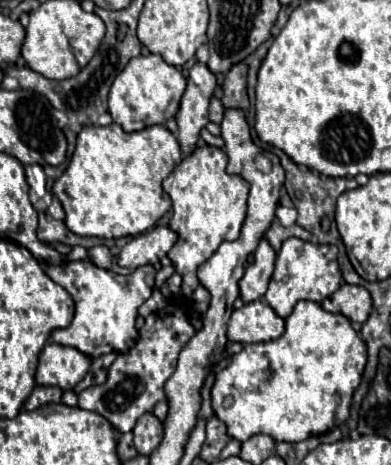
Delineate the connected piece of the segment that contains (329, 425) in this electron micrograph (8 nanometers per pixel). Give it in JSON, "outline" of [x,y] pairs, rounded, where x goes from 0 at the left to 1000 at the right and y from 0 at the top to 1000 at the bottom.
{"outline":[[[765,647],[749,673],[729,686],[729,716],[714,729],[621,742],[621,755],[596,763],[591,785],[555,802],[540,837],[545,880],[581,914],[581,931],[606,948],[632,948],[642,935],[678,931],[703,948],[760,953],[836,931],[887,905],[898,858],[923,824],[934,781],[939,742],[882,677],[826,669],[806,647]]]}

